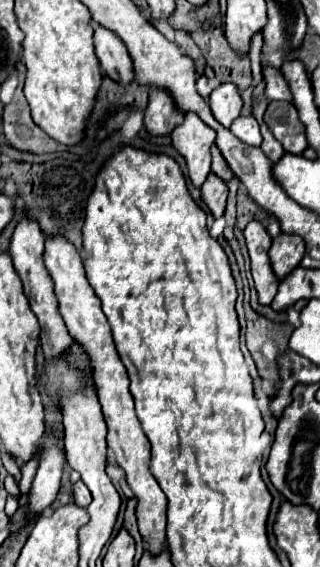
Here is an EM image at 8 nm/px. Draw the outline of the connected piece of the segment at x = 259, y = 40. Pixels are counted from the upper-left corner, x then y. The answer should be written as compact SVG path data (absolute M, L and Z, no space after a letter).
M262 32L255 34L251 40L249 58L251 60L252 86L255 88L262 80L261 49L263 44Z

